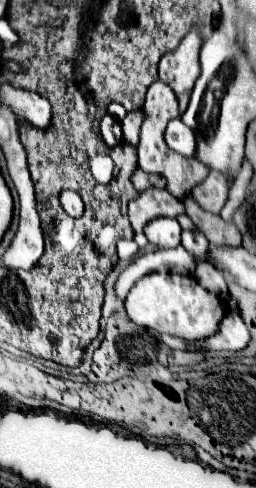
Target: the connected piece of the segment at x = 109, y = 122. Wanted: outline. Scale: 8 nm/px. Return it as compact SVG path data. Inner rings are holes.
M104 116L100 122L100 135L110 148L120 143L114 134L114 124L116 124L116 120L112 116Z

